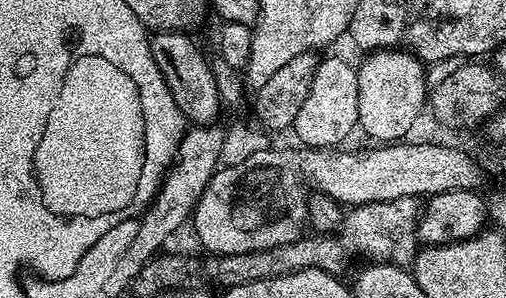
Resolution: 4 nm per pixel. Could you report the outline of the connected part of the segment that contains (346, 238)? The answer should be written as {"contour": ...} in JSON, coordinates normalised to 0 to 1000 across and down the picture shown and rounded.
{"contour":[[[826,661],[781,664],[765,678],[733,678],[692,695],[680,715],[662,802],[682,846],[715,846],[731,876],[794,893],[814,889],[828,842],[824,752],[832,742],[836,685]]]}

